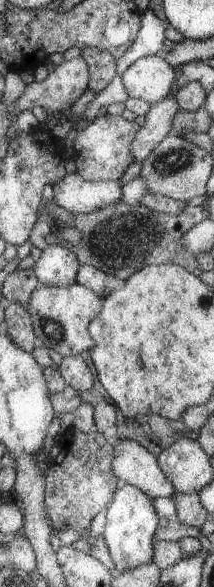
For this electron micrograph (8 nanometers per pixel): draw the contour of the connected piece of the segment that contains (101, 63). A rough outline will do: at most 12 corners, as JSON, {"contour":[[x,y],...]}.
{"contour":[[84,48],[90,74],[85,91],[87,111],[95,95],[116,75],[111,53]]}

